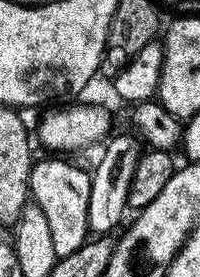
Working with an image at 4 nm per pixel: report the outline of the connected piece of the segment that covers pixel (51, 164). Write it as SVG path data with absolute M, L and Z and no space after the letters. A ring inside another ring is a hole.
M46 157L48 158L43 162L35 161L30 167L30 193L48 219L48 228L52 232L52 248L56 250L59 259L76 252L88 241L91 175L87 171L85 174L80 167L73 166L70 160L61 162L61 157Z

